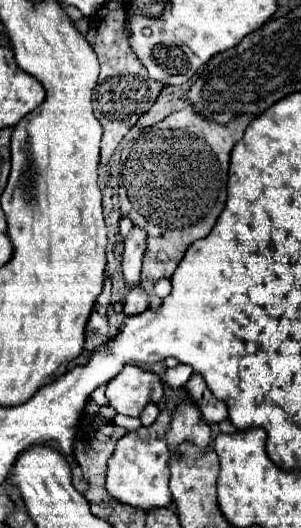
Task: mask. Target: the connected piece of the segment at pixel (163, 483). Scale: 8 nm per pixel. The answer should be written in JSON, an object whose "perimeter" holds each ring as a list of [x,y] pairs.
{"perimeter":[[[161,411],[151,427],[139,427],[137,431],[127,433],[123,439],[117,441],[115,453],[107,461],[107,485],[105,485],[109,495],[113,495],[113,499],[143,511],[169,507],[173,503],[169,491],[169,467],[167,467],[171,453],[165,441],[169,423],[171,423],[171,413]]]}

